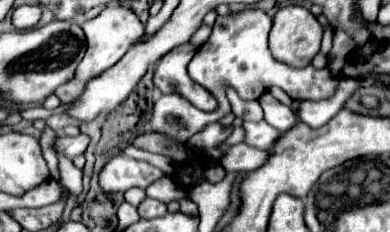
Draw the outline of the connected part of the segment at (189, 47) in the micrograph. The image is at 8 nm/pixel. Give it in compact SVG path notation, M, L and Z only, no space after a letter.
M184 43L184 45L170 49L170 53L158 61L154 81L162 93L180 93L192 105L202 109L202 91L206 89L194 83L186 71L190 59L196 55L198 49L200 47L192 43Z

